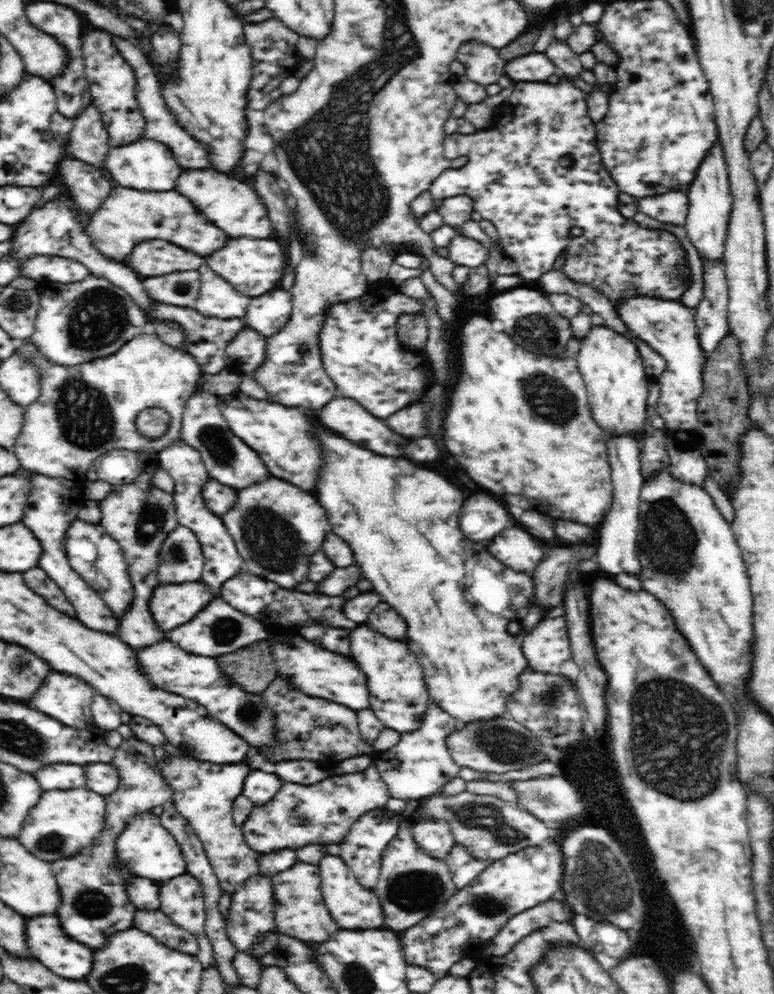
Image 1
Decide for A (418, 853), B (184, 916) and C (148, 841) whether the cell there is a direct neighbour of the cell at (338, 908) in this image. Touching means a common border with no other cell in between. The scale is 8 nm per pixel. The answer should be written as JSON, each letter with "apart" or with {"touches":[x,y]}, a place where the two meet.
{"A":{"touches":[381,906]},"B":"apart","C":"apart"}

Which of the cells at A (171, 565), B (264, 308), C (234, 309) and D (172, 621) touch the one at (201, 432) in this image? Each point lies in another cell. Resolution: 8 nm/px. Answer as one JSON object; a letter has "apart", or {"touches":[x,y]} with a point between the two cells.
{"A":"apart","B":"apart","C":"apart","D":"apart"}

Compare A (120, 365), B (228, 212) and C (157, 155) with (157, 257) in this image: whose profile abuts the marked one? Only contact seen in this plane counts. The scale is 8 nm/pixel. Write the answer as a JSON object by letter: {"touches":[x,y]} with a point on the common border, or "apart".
{"A":"apart","B":"apart","C":"apart"}

